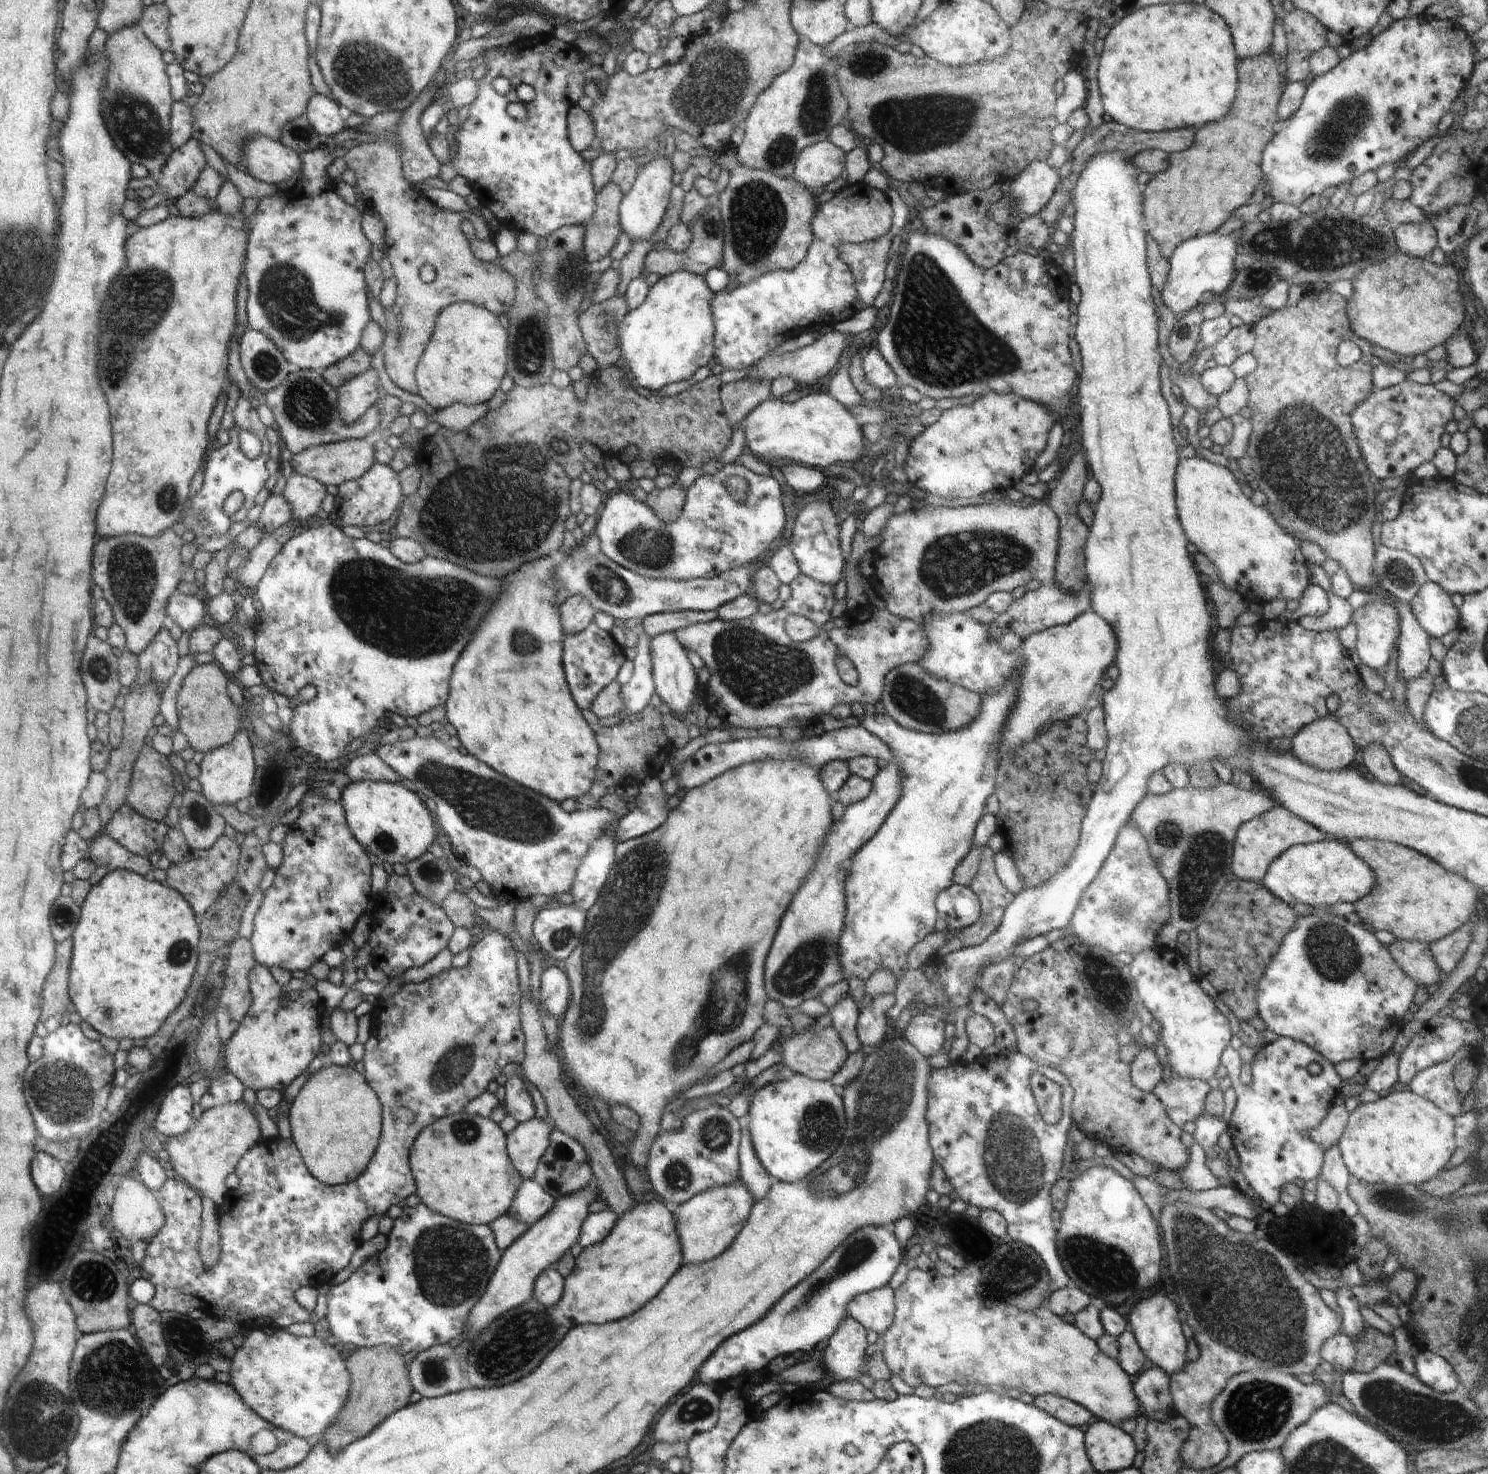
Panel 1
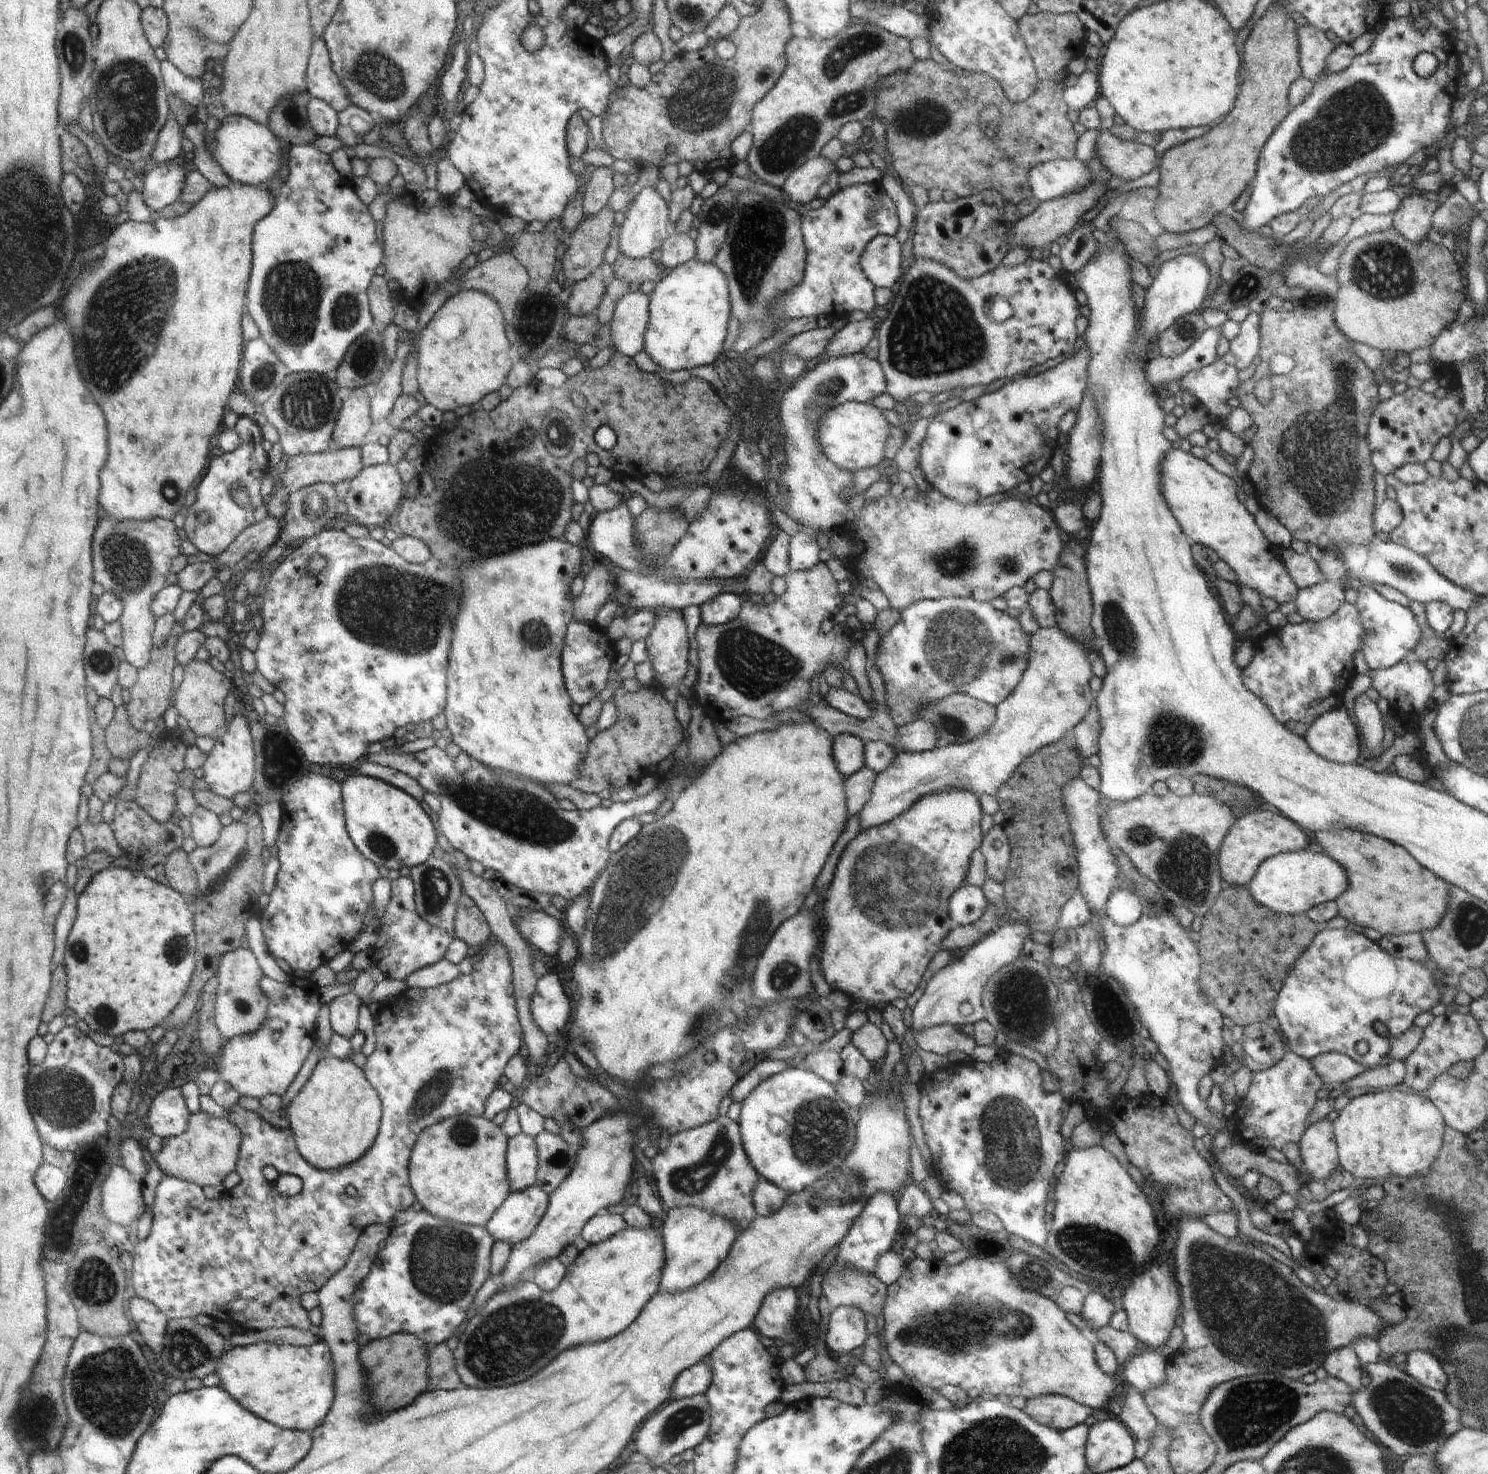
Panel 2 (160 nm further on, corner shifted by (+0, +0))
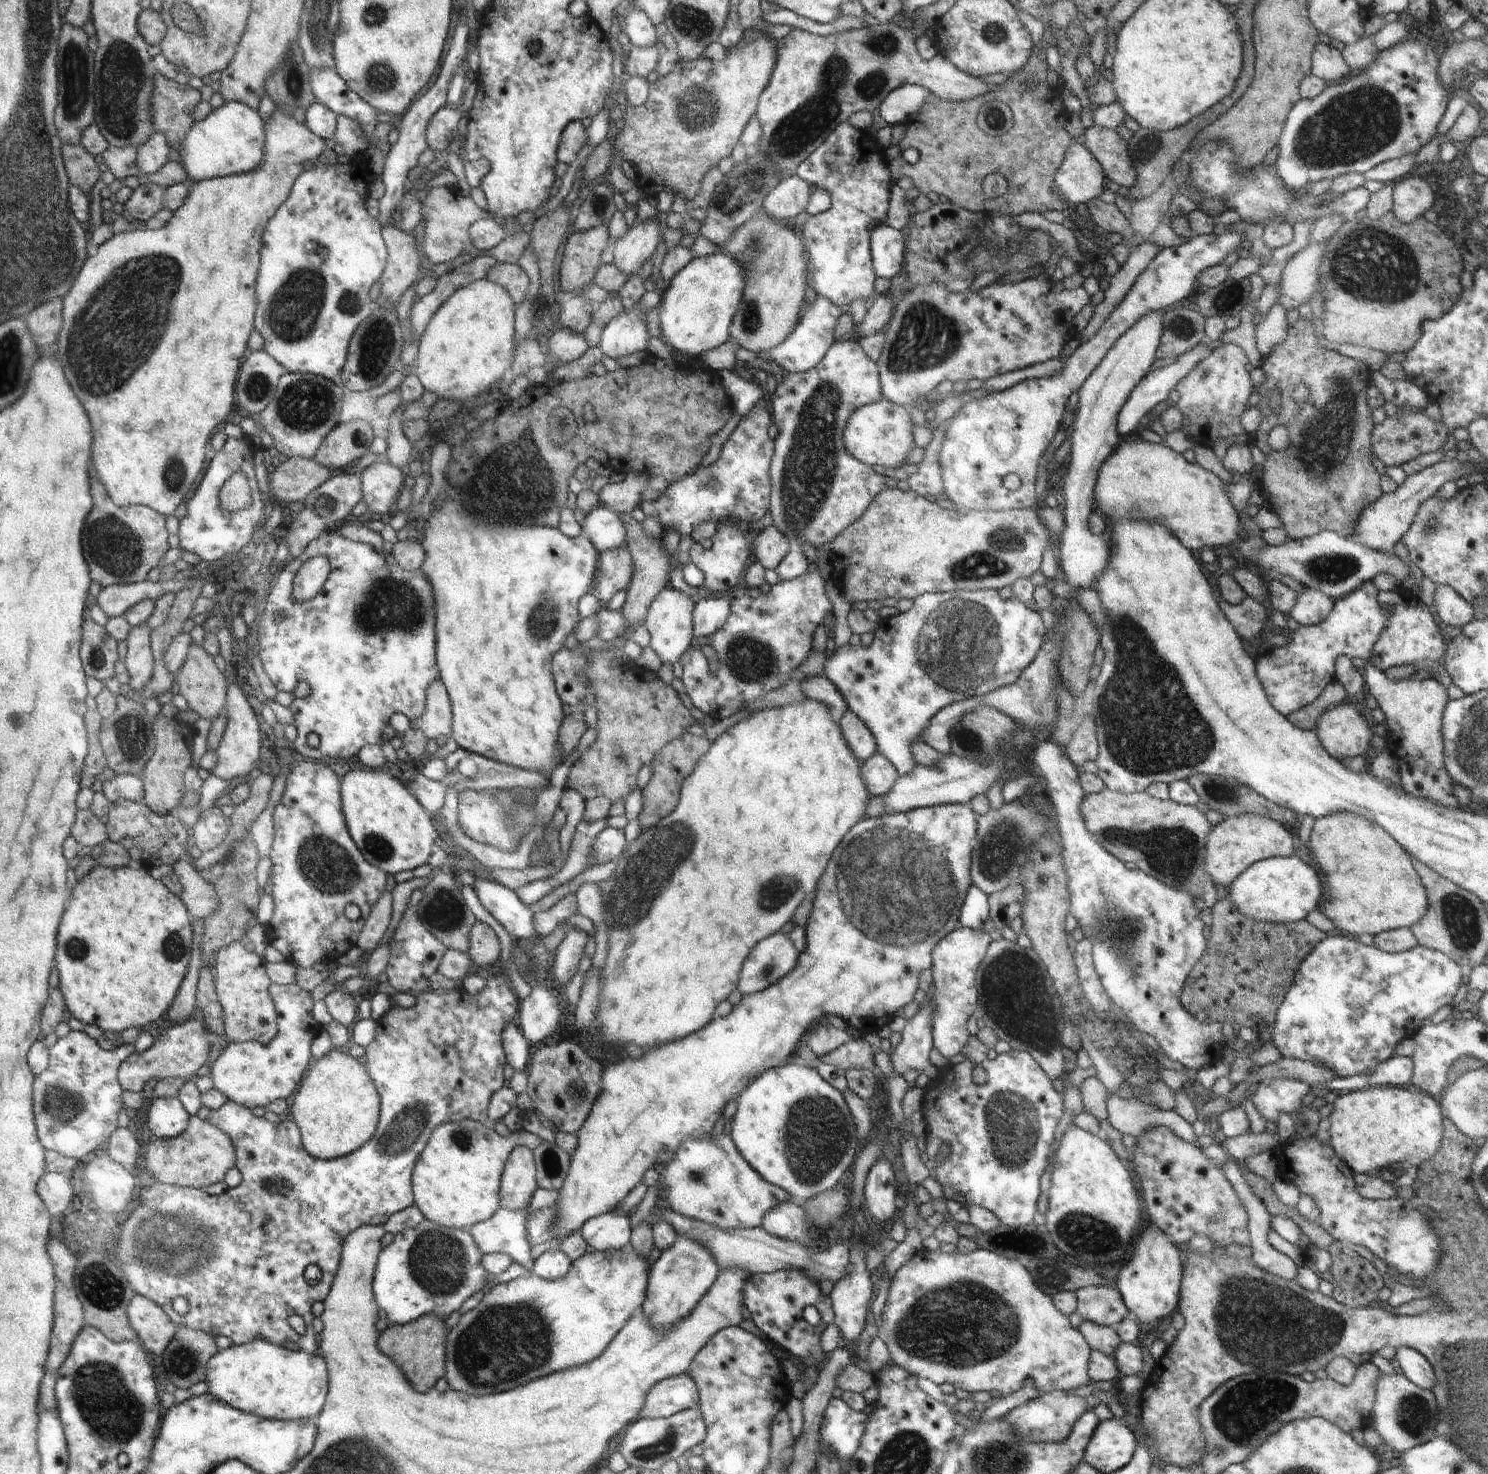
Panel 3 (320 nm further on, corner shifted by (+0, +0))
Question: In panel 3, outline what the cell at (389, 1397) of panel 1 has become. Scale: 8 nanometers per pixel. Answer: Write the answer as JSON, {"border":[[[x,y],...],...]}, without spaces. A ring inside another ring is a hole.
{"border":[[[426,1315],[406,1325],[388,1325],[380,1332],[378,1344],[384,1354],[389,1355],[405,1373],[413,1386],[426,1392],[444,1376],[444,1344],[446,1344],[446,1319],[436,1315]]]}

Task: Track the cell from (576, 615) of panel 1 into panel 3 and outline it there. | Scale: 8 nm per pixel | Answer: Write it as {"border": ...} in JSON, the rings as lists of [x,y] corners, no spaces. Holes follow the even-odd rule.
{"border":[[[629,548],[601,552],[601,566],[597,572],[595,595],[602,606],[622,589],[627,589],[633,575],[633,558]]]}

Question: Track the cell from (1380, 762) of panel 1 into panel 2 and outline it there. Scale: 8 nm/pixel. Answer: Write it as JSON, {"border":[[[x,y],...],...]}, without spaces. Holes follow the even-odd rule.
{"border":[[[1362,693],[1355,698],[1354,709],[1351,714],[1358,731],[1364,736],[1362,740],[1367,748],[1381,756],[1386,750],[1383,748],[1384,727],[1376,703],[1365,693]]]}

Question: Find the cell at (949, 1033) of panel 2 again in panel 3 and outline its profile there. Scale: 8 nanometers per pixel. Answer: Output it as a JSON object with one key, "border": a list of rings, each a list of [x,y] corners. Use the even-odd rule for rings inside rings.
{"border":[[[960,927],[958,930],[946,934],[933,948],[931,971],[937,999],[934,1000],[936,1016],[933,1018],[932,1046],[936,1047],[936,1050],[944,1058],[950,1059],[960,1053],[970,1038],[966,1022],[970,1015],[976,1014],[977,1010],[977,988],[975,985],[977,968],[991,941],[992,938],[986,931]]]}

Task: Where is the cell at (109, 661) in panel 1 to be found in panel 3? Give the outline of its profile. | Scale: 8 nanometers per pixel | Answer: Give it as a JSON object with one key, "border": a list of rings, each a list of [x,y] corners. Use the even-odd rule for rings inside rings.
{"border":[[[93,618],[86,620],[82,658],[88,676],[100,678],[103,683],[117,676],[117,664],[120,661],[118,642],[119,640],[110,634],[107,625],[100,624]]]}

